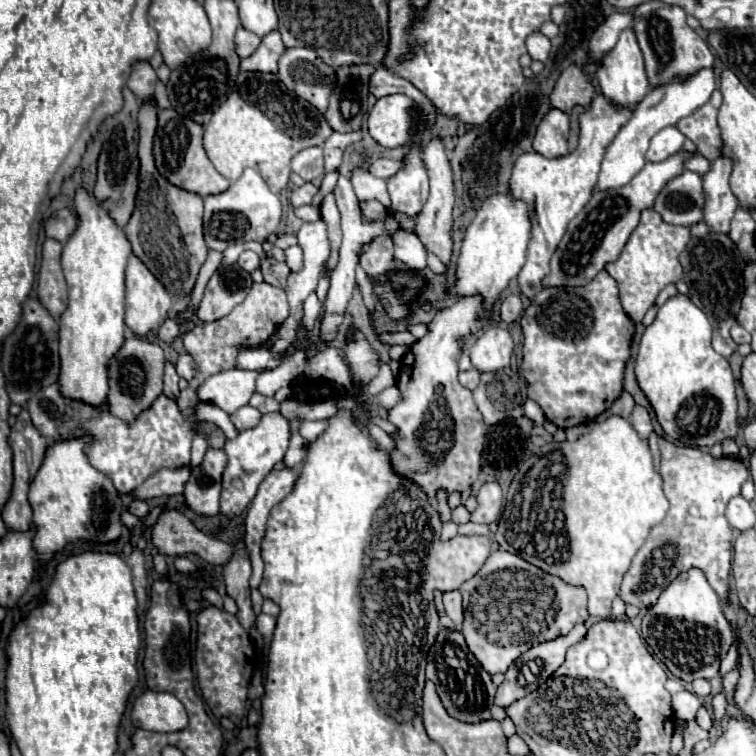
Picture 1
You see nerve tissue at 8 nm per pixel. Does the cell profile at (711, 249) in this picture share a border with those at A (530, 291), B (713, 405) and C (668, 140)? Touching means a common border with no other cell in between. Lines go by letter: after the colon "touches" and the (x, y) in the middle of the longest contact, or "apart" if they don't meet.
A: apart
B: touches (711, 327)
C: apart

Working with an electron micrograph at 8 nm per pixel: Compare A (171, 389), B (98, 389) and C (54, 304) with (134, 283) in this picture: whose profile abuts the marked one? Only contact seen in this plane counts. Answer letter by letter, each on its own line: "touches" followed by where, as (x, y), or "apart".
A: apart
B: touches (124, 294)
C: apart

